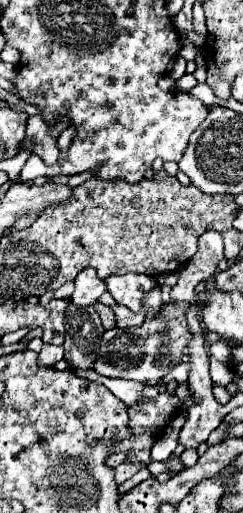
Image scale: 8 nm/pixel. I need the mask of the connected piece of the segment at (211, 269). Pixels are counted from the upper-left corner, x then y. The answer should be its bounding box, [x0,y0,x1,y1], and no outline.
[171,230,223,304]

